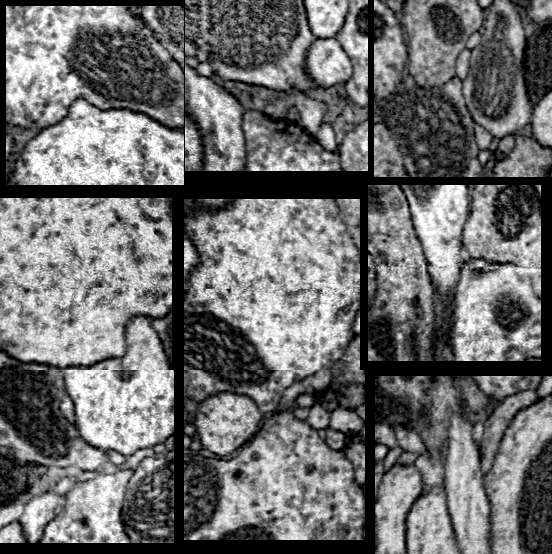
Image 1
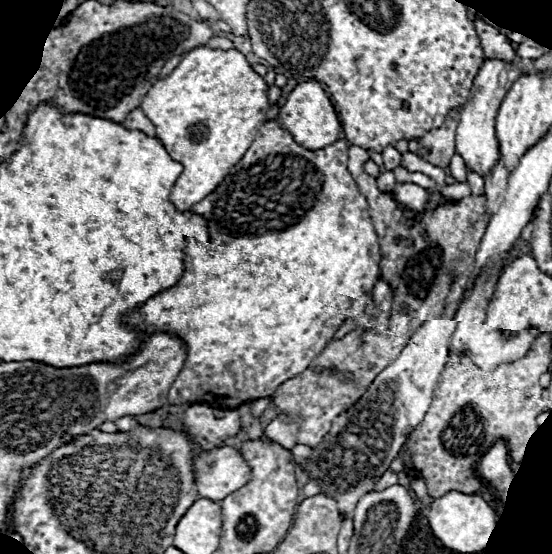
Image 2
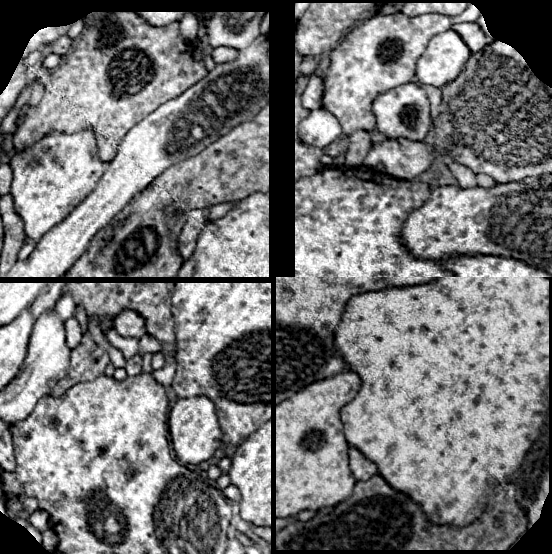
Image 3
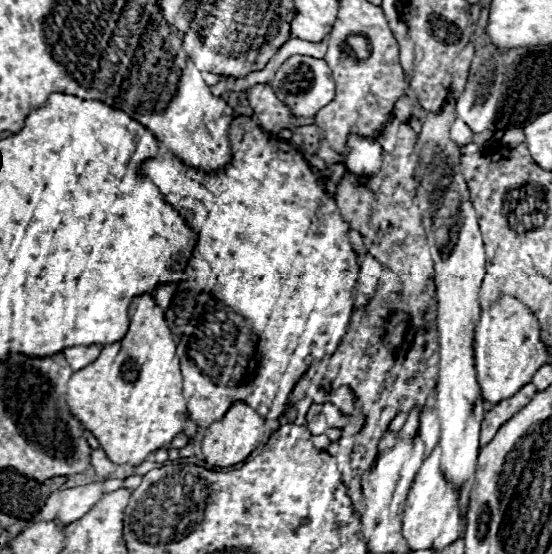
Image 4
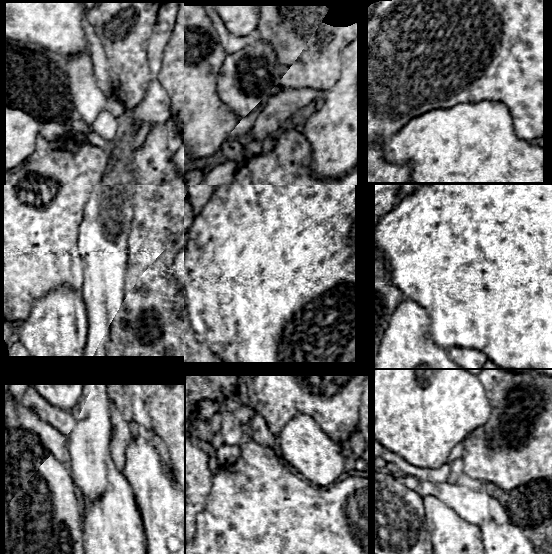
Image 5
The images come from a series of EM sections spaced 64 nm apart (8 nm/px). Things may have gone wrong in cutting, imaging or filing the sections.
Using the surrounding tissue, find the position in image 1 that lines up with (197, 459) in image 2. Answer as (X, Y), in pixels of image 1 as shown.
(291, 67)

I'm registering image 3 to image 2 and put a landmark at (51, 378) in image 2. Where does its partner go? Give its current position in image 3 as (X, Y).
(528, 249)

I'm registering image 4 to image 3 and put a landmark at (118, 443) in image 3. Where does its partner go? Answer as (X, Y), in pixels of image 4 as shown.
(278, 498)

